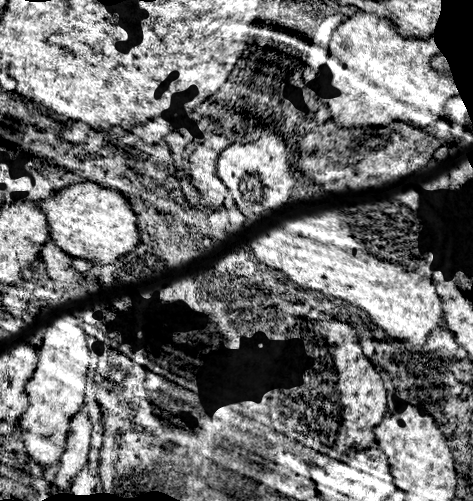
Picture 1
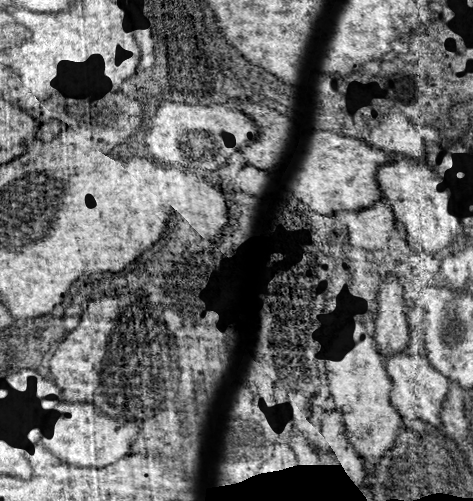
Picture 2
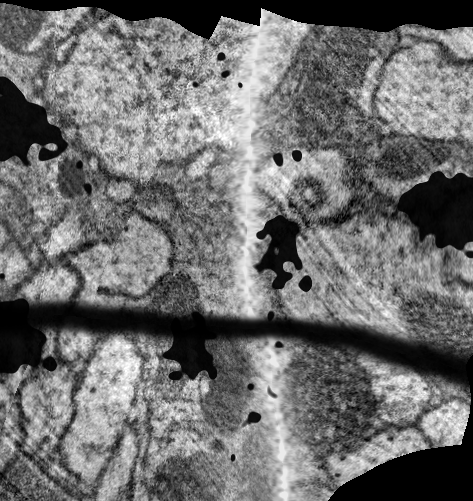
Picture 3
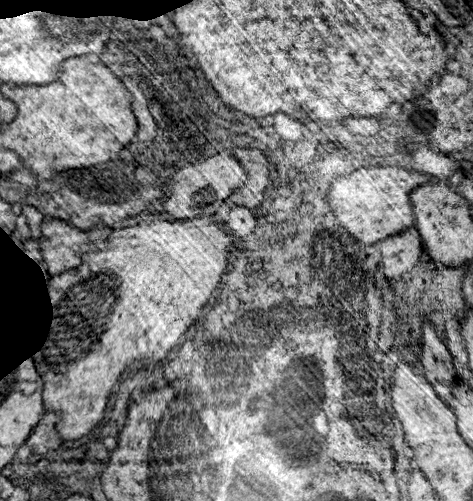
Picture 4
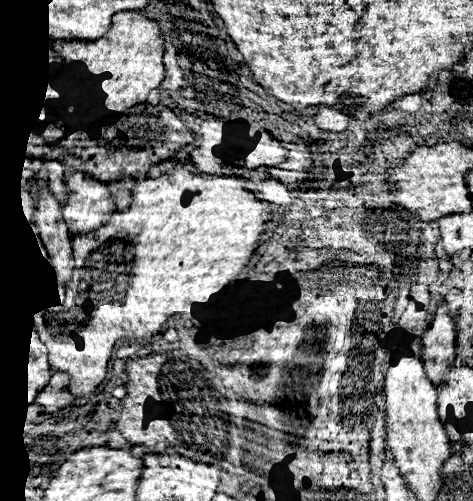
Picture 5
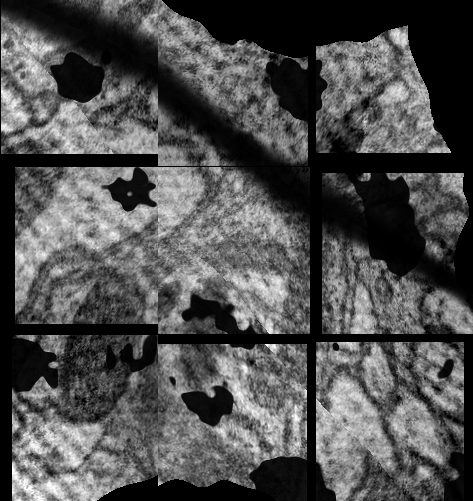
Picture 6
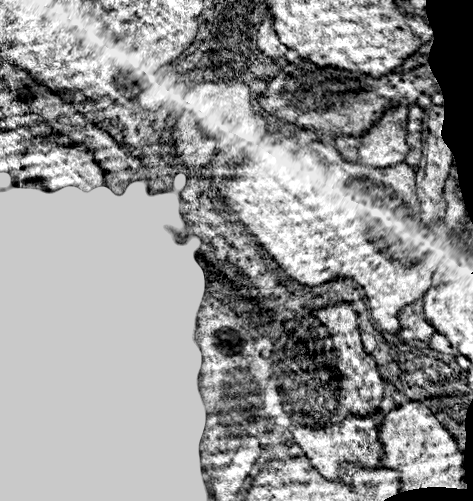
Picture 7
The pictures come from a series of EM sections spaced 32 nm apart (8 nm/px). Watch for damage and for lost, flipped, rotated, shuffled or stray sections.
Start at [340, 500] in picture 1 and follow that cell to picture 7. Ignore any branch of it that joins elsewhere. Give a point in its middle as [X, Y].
[357, 441]

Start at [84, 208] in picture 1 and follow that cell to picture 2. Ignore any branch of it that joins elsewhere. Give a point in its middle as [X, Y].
[324, 170]

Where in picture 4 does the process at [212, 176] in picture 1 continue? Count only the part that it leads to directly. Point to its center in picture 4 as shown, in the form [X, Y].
[257, 171]

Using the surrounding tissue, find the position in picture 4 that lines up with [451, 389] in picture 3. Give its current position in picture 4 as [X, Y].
[80, 483]

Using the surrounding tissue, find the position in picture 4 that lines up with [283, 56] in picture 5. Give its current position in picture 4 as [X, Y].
[246, 65]

